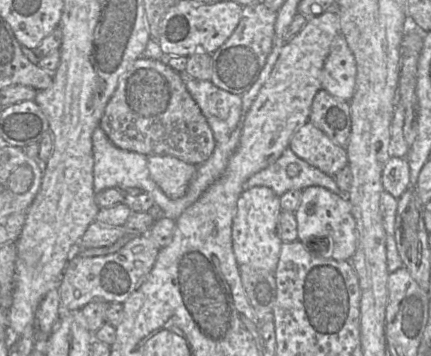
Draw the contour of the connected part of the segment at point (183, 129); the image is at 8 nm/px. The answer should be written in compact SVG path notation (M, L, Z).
M141 56L123 73L100 119L99 127L118 148L145 156L171 155L186 163L200 165L213 153L216 141L199 106L188 92L182 74L172 69L166 60Z

